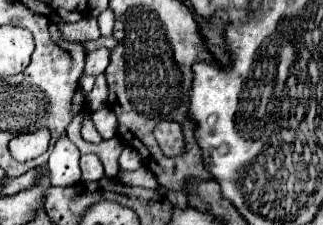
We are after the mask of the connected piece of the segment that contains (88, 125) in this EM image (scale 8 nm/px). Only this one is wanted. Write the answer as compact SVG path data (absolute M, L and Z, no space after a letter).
M86 114L84 120L82 121L81 135L84 140L90 143L98 144L102 141L101 136L98 134L92 124L92 121L90 120L89 114Z

